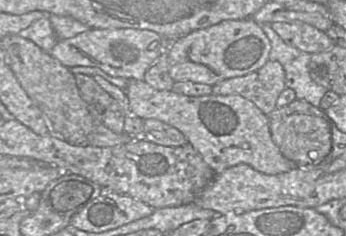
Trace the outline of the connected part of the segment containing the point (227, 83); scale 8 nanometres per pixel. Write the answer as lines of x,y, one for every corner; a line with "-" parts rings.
268,60
261,68
247,75
218,82
213,85
211,94
238,94
269,115
276,108
277,98
285,87
283,66
278,61

